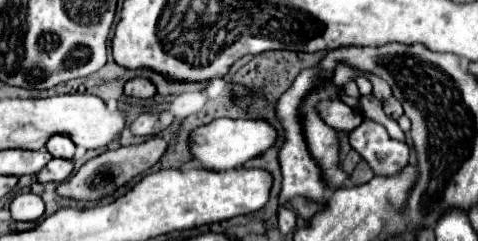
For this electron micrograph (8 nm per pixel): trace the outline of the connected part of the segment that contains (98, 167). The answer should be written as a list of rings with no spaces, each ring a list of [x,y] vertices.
[[[153,137],[153,139],[149,139],[141,145],[129,145],[129,147],[119,147],[115,151],[105,151],[99,157],[87,161],[73,177],[63,181],[57,189],[57,193],[63,195],[63,197],[73,197],[73,199],[81,199],[81,201],[99,201],[101,197],[105,197],[105,195],[117,191],[119,187],[123,187],[127,181],[131,181],[139,173],[153,167],[161,159],[165,149],[167,149],[165,139]]]

